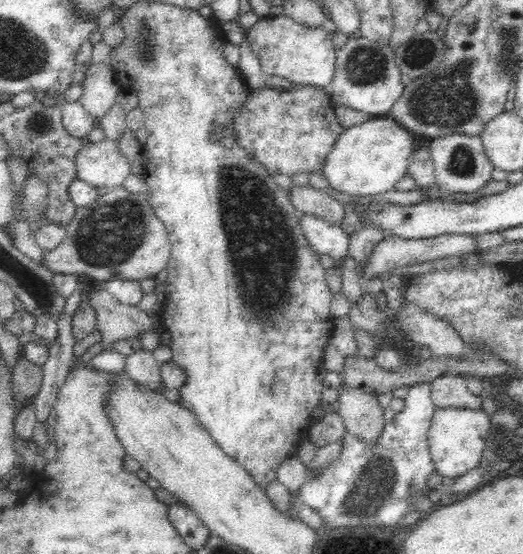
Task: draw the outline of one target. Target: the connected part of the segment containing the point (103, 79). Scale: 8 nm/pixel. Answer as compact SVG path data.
M106 61L92 62L82 81L82 95L79 102L94 118L100 119L114 104L121 90L115 70Z

